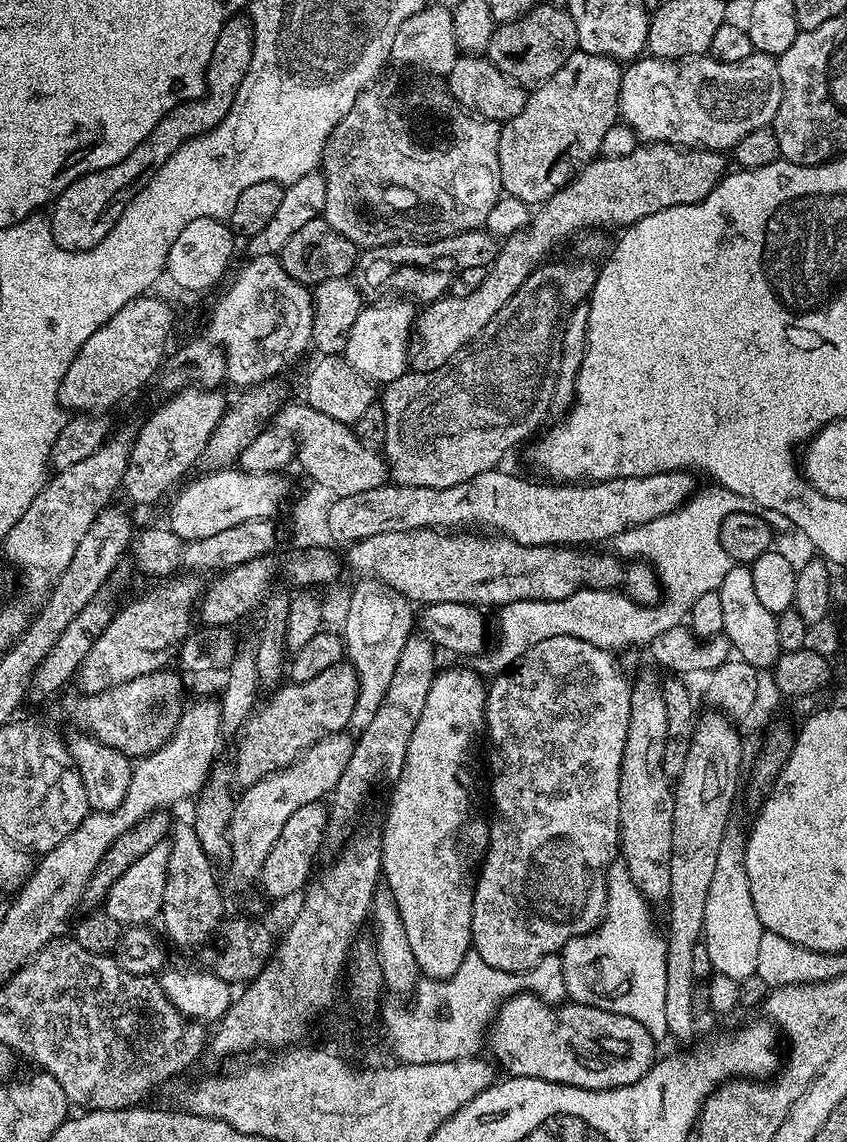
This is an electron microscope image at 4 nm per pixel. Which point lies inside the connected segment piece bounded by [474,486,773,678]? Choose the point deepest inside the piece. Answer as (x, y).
(683, 548)

